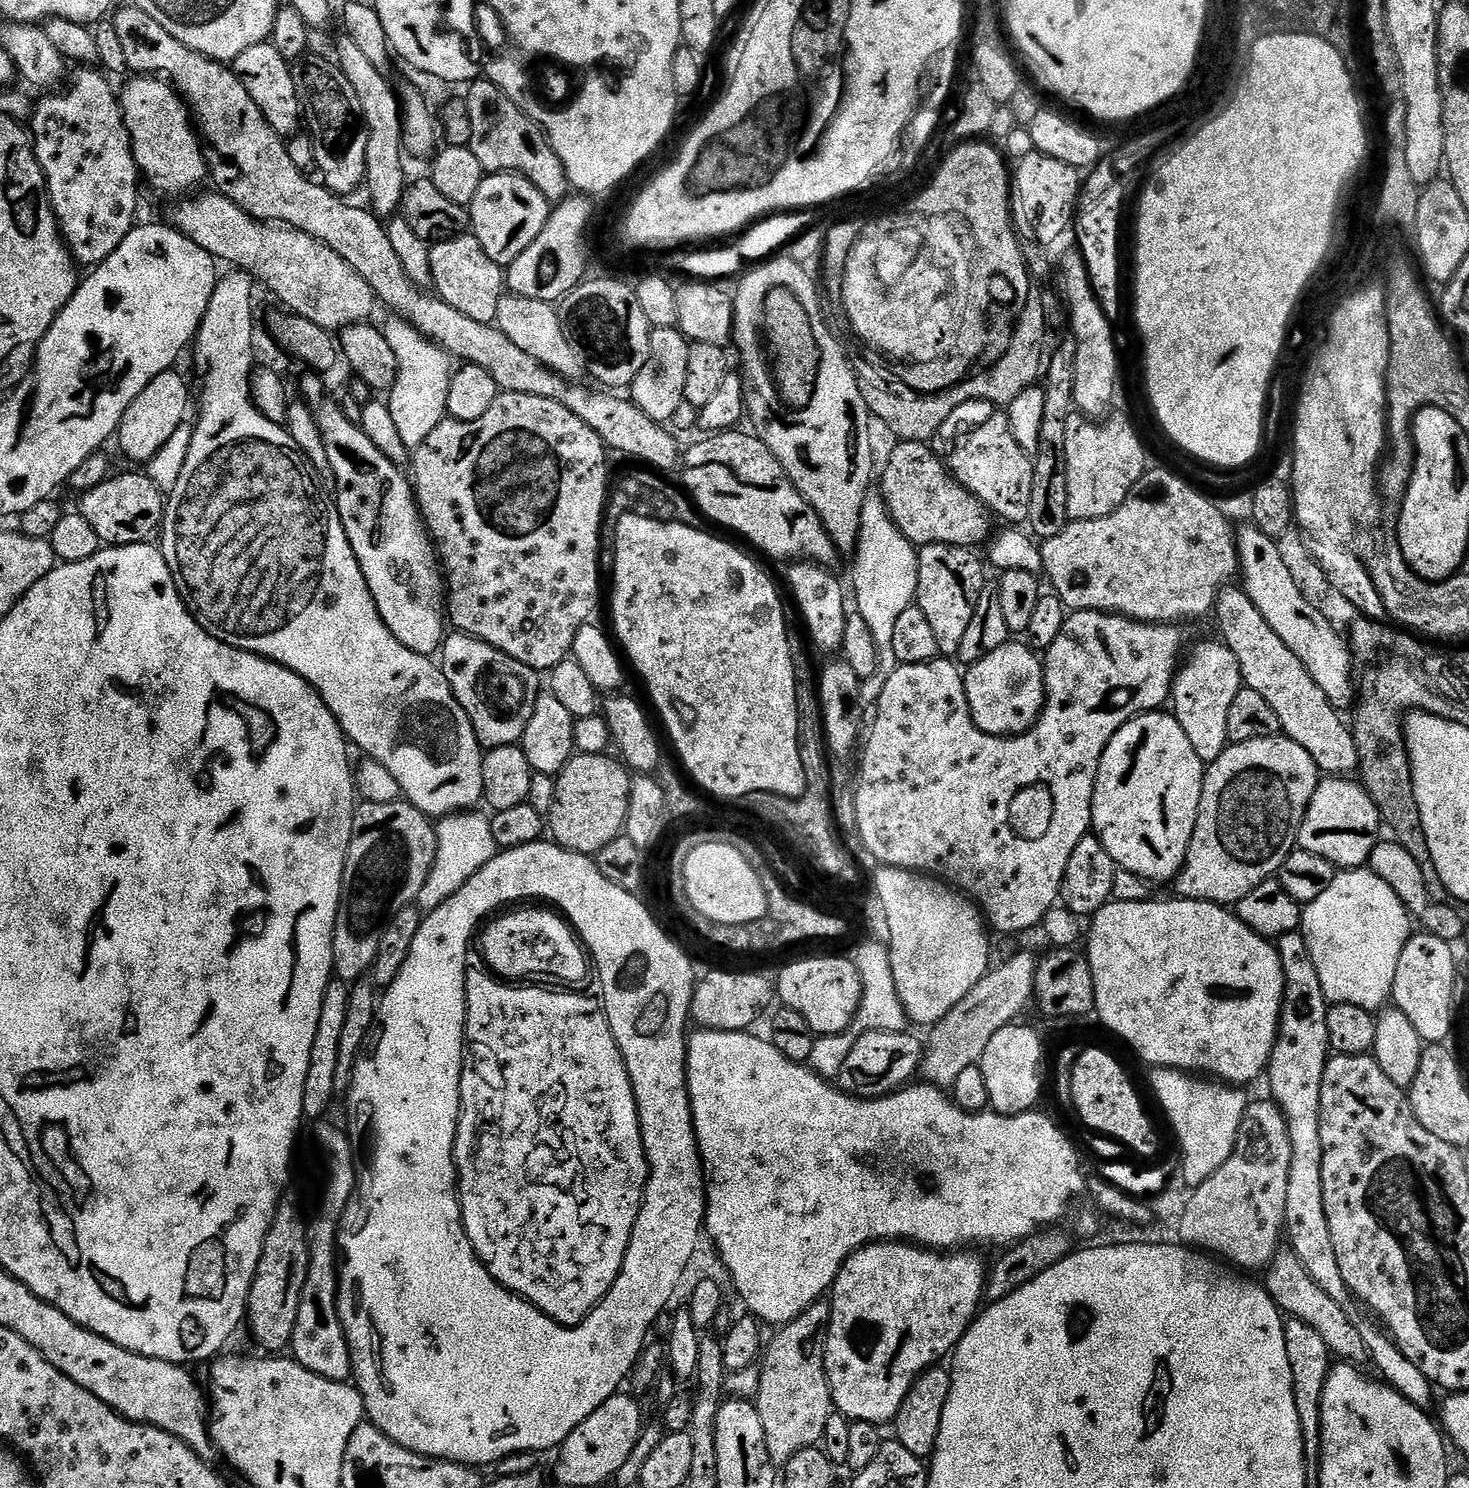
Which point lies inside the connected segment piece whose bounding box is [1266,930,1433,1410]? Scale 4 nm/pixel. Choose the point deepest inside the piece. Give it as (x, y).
(1296, 1070)

